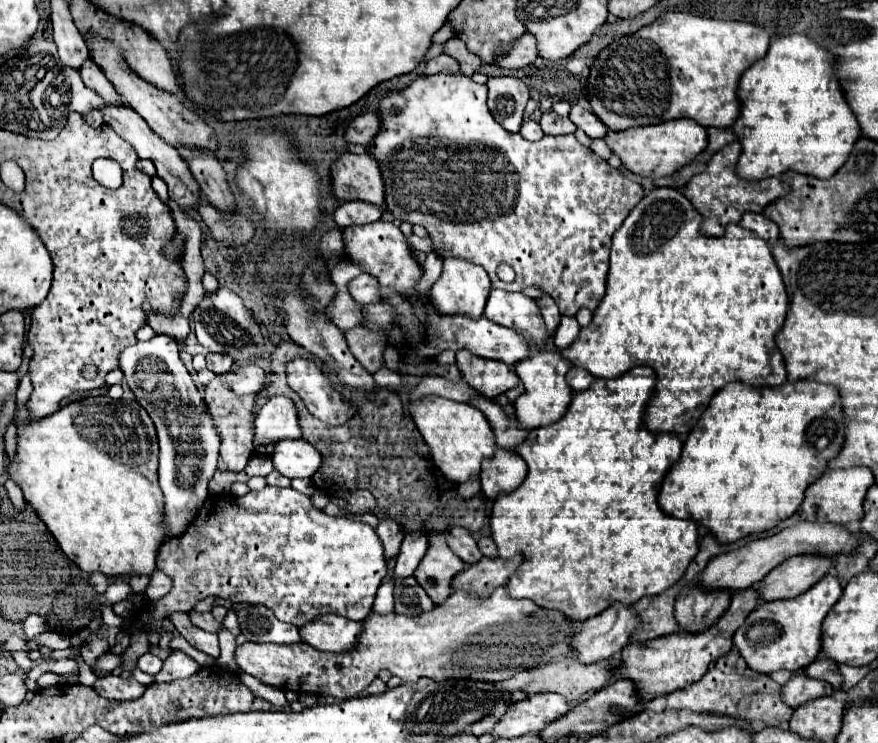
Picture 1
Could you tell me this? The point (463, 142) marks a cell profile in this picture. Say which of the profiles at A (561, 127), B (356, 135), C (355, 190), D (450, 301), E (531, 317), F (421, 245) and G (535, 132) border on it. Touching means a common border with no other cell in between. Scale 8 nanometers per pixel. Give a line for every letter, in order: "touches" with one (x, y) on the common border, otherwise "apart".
A: touches (560, 134)
B: touches (378, 128)
C: touches (380, 174)
D: touches (473, 263)
E: touches (506, 290)
F: touches (432, 242)
G: touches (529, 139)

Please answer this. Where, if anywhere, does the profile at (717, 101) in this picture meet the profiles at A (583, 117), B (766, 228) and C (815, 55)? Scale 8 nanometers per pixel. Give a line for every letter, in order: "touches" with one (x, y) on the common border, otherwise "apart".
A: touches (599, 119)
B: apart
C: touches (740, 78)

